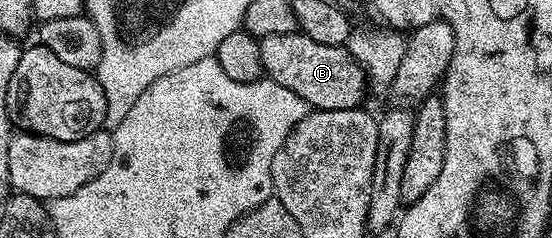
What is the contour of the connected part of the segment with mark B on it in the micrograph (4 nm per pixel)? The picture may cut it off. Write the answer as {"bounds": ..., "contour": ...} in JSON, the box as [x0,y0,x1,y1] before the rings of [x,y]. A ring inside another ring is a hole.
{"bounds":[260,30,367,110],"contour":[[[298,30],[291,34],[271,34],[260,37],[261,53],[263,54],[263,66],[265,76],[270,80],[279,82],[279,86],[287,86],[287,90],[295,90],[299,98],[313,110],[347,110],[348,108],[360,108],[366,102],[367,77],[361,69],[361,64],[349,53],[348,47],[339,45],[324,45],[315,42],[315,39]]]}

